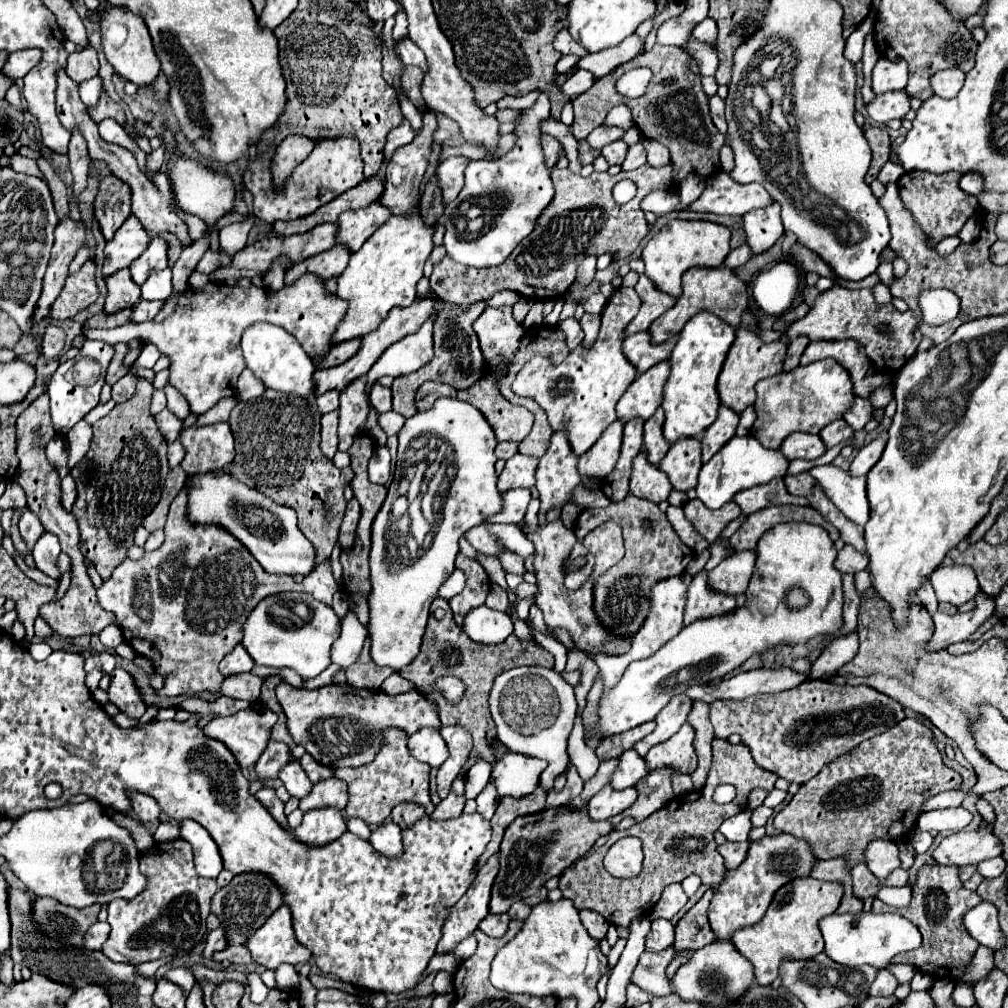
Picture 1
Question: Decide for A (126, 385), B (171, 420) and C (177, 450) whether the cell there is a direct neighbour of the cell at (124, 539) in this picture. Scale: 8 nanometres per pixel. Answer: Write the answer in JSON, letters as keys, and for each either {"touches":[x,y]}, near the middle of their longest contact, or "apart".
{"A":{"touches":[131,395]},"B":{"touches":[159,430]},"C":{"touches":[167,456]}}

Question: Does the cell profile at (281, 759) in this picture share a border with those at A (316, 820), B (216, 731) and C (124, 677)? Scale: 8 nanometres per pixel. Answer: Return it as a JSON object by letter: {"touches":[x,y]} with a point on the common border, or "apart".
{"A":"apart","B":{"touches":[262,752]},"C":"apart"}

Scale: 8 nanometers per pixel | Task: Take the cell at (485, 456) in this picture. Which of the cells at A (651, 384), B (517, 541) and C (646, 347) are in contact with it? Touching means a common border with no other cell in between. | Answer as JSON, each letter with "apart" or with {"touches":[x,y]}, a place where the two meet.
{"A":"apart","B":{"touches":[474,526]},"C":"apart"}

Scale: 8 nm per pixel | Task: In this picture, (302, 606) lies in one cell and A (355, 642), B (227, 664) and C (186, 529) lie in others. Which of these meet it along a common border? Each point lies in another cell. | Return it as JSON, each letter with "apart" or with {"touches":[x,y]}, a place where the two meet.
{"A":{"touches":[334,642]},"B":{"touches":[248,652]},"C":{"touches":[279,593]}}

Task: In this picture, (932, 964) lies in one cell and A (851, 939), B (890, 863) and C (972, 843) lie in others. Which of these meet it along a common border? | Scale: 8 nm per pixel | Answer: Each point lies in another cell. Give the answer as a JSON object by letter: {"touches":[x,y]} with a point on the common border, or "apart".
{"A":{"touches":[907,920]},"B":"apart","C":{"touches":[948,865]}}

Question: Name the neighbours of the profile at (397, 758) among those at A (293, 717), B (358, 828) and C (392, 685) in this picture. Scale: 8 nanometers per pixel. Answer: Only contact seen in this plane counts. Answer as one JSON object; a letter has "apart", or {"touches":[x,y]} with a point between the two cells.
{"A":{"touches":[379,746]},"B":{"touches":[361,820]},"C":"apart"}

